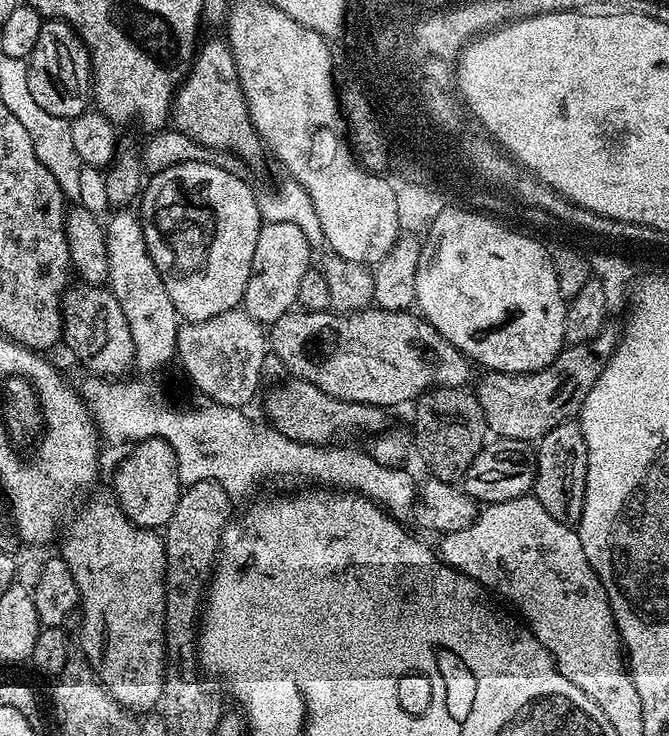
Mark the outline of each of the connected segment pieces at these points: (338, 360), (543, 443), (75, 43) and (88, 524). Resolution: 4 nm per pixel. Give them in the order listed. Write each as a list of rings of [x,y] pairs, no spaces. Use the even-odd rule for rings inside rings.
[[[369,306],[361,312],[339,313],[305,312],[293,310],[282,314],[270,326],[270,348],[276,352],[287,371],[295,379],[305,380],[318,390],[346,402],[372,404],[376,408],[391,410],[395,404],[415,401],[428,389],[464,388],[471,385],[473,361],[462,350],[458,350],[428,320],[422,322],[412,310],[391,312],[389,309]]]
[[[569,422],[554,426],[535,445],[535,482],[532,494],[549,511],[550,516],[563,524],[577,525],[585,505],[588,447],[579,423]]]
[[[45,19],[42,30],[38,34],[38,43],[28,55],[28,73],[30,74],[30,94],[38,101],[38,106],[46,110],[46,114],[54,114],[69,122],[81,116],[89,107],[92,96],[92,59],[88,57],[88,48],[84,39],[64,20]]]
[[[115,495],[96,496],[93,500],[85,499],[83,501],[84,509],[71,517],[70,523],[67,525],[66,531],[63,533],[62,539],[59,541],[60,550],[58,556],[64,560],[66,566],[69,567],[70,574],[73,575],[74,582],[80,591],[80,600],[78,607],[78,617],[80,616],[80,648],[79,651],[88,660],[88,665],[94,670],[97,680],[115,698],[123,708],[133,714],[141,714],[147,708],[155,709],[159,705],[162,698],[162,686],[164,685],[164,619],[166,618],[166,586],[164,579],[166,578],[166,554],[164,553],[164,541],[159,531],[143,528],[134,522],[130,522],[130,518],[126,518],[126,514],[120,509],[120,503],[116,501]]]

